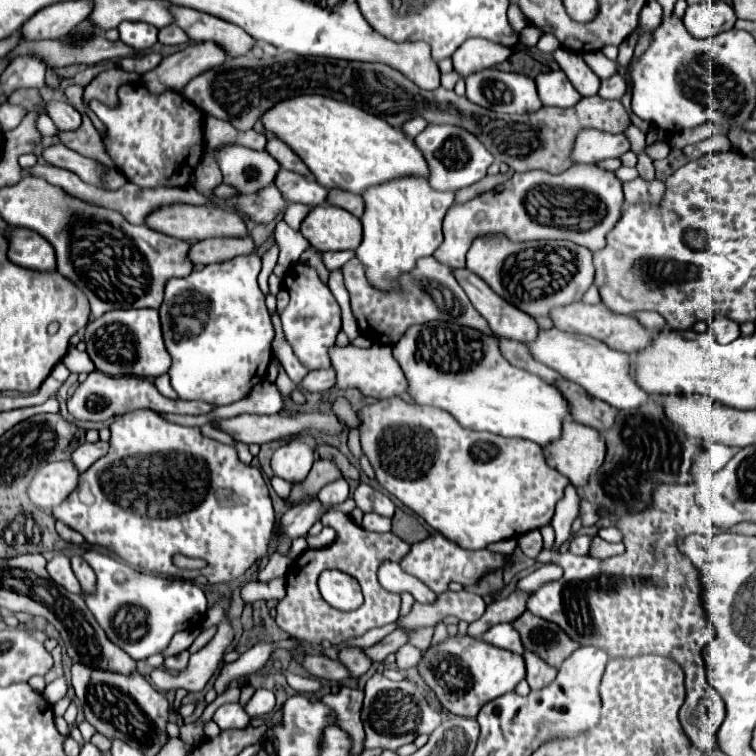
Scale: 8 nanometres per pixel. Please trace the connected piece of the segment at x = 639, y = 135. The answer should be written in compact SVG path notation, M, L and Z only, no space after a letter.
M629 124L629 126L627 126L625 136L629 138L629 142L631 142L631 150L633 150L633 152L645 148L645 134L643 134L635 124Z

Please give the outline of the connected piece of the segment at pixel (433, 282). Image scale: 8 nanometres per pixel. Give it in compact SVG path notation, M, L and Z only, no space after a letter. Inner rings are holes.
M353 258L349 262L349 268L343 268L345 288L351 294L351 308L357 320L357 326L363 336L373 338L379 344L393 346L409 326L425 324L431 320L443 320L443 322L457 322L461 326L471 326L477 330L487 330L487 322L477 314L477 310L471 306L465 290L457 282L453 270L441 262L431 258L421 258L417 262L417 268L403 278L403 290L399 294L379 294L379 290L371 290L367 286L367 278L363 278L363 266L359 266L359 260Z

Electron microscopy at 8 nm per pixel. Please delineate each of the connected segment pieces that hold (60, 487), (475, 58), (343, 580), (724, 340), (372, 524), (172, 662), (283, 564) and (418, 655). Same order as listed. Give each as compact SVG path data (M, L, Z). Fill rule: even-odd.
M69 460L45 464L33 476L27 488L27 496L35 506L51 510L75 490L77 478L79 472L75 470L75 466L71 466Z
M471 38L459 46L459 50L453 54L453 68L461 78L467 78L475 72L493 68L495 64L505 62L511 56L511 48L499 46L495 42L487 42L483 38Z
M325 570L319 576L319 592L337 610L355 610L363 602L361 588L353 576L339 570Z
M713 318L713 320L709 322L709 328L711 328L711 332L715 334L715 338L717 338L719 344L729 344L729 342L733 342L735 338L741 336L739 324L737 324L737 322L731 322L729 318Z
M363 514L361 526L369 532L391 532L391 520L379 514Z
M187 650L181 652L181 654L177 654L177 656L169 656L169 658L165 658L163 668L165 668L165 670L171 670L171 672L183 672L183 670L187 668L189 656L191 656L191 654L189 654Z
M273 554L267 562L267 566L263 570L259 570L259 580L267 582L271 578L277 578L277 576L285 576L289 568L289 558L283 556L283 554Z
M411 644L403 646L403 650L399 650L397 654L397 668L399 670L407 670L407 668L415 668L423 658L423 652Z

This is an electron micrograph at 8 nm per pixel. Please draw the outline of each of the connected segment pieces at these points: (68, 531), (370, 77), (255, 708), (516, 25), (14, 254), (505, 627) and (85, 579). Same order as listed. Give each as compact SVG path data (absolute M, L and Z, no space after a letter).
M57 522L57 532L67 542L75 542L75 544L81 544L83 542L83 536L79 532L75 532L73 528L67 528L63 522Z
M279 54L275 58L229 58L223 66L207 70L199 78L193 78L185 90L183 98L193 106L199 106L205 114L227 120L235 130L251 130L261 116L271 110L281 100L289 100L303 94L321 94L347 104L359 106L371 112L391 126L401 128L403 122L415 116L423 116L429 124L453 122L471 130L485 148L495 156L495 160L505 162L515 172L545 170L551 174L561 174L575 162L571 158L575 148L575 136L579 130L595 128L609 134L619 134L625 130L629 120L627 110L621 100L605 100L601 96L581 98L573 108L541 108L533 114L497 114L487 108L475 106L467 98L457 96L453 90L421 90L407 76L387 64L369 62L349 62L335 58L299 58L295 54Z
M255 690L253 698L249 700L249 704L245 706L245 712L251 718L263 718L267 714L271 714L275 710L275 694L271 690Z
M510 3L507 11L509 23L512 28L519 33L525 26L528 25L528 20L519 9L518 5Z
M15 228L9 236L9 260L17 266L35 270L35 272L53 272L55 270L55 250L39 234L27 228Z
M497 624L497 626L489 628L483 634L481 640L487 642L487 644L493 644L497 648L509 650L513 654L523 654L523 646L519 642L519 634L517 634L517 630L511 624Z
M71 556L71 566L73 566L73 572L75 572L77 580L81 582L83 592L93 592L93 588L95 588L95 572L93 572L93 568L81 556Z

